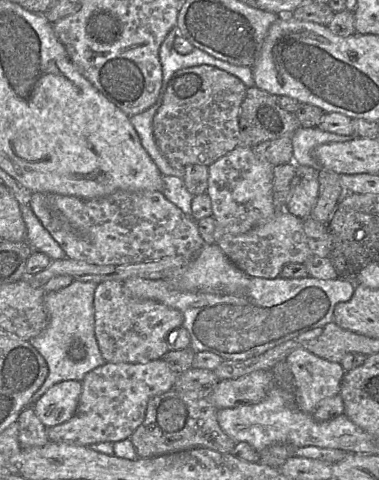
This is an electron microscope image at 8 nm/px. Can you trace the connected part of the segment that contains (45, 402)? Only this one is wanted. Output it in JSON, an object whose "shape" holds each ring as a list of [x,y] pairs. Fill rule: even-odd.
{"shape":[[[67,380],[53,385],[35,402],[35,415],[46,428],[67,422],[77,409],[81,391],[80,381]]]}

